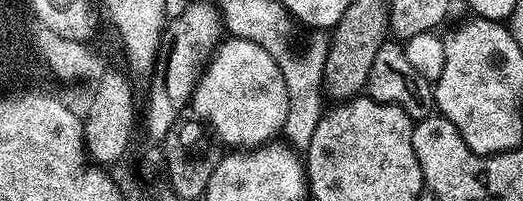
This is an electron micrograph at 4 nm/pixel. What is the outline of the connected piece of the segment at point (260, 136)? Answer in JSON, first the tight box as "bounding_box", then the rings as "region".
{"bounding_box":[189,37,289,148],"region":[[[228,37],[220,41],[210,61],[203,66],[189,106],[211,125],[211,130],[217,137],[223,138],[227,148],[260,148],[268,145],[274,139],[271,138],[274,134],[282,135],[285,112],[289,112],[289,92],[285,76],[281,76],[281,68],[277,68],[273,56],[269,56],[269,52],[261,48],[261,44]]]}

